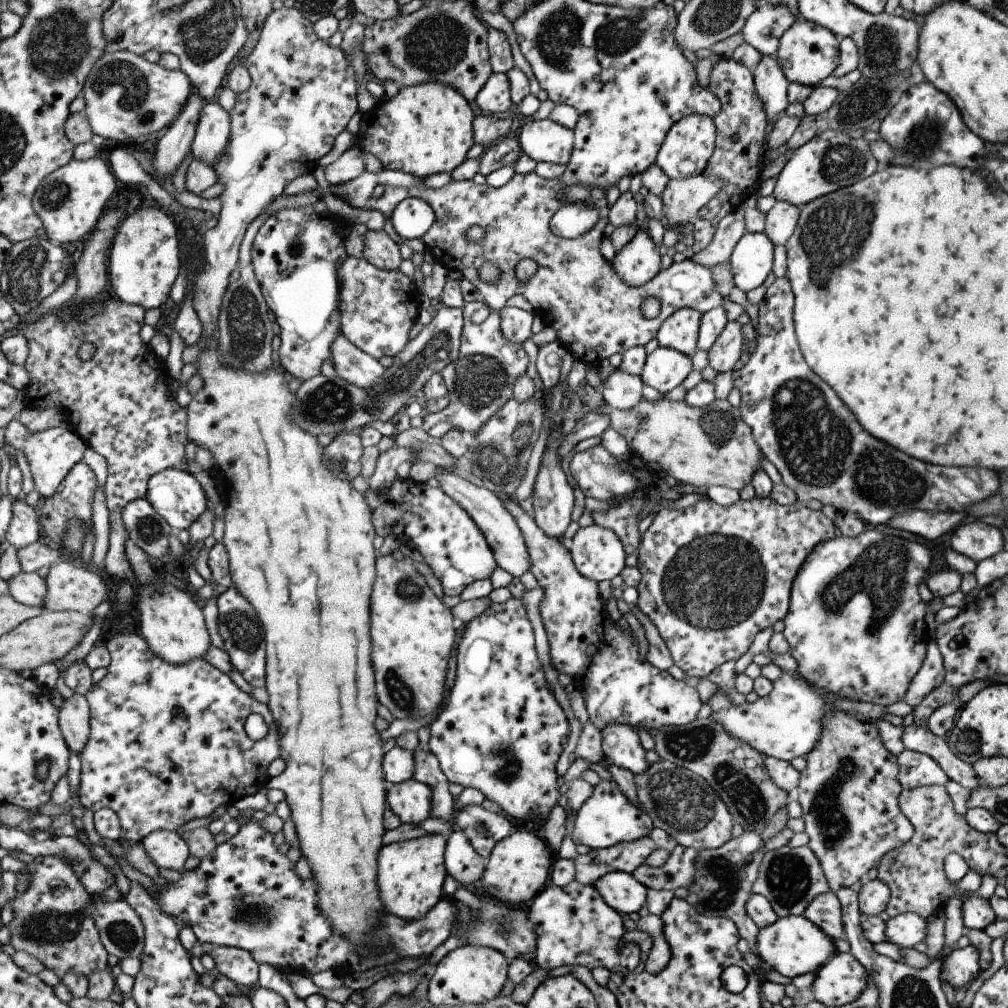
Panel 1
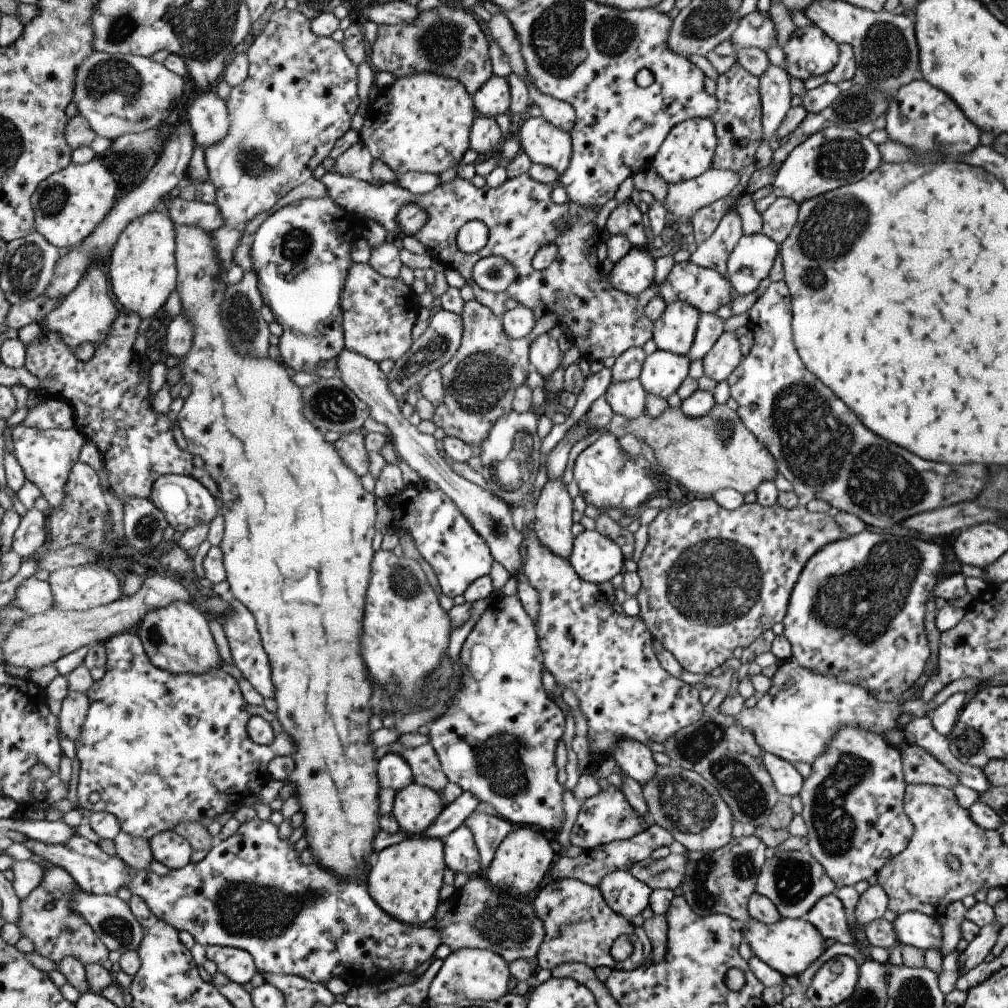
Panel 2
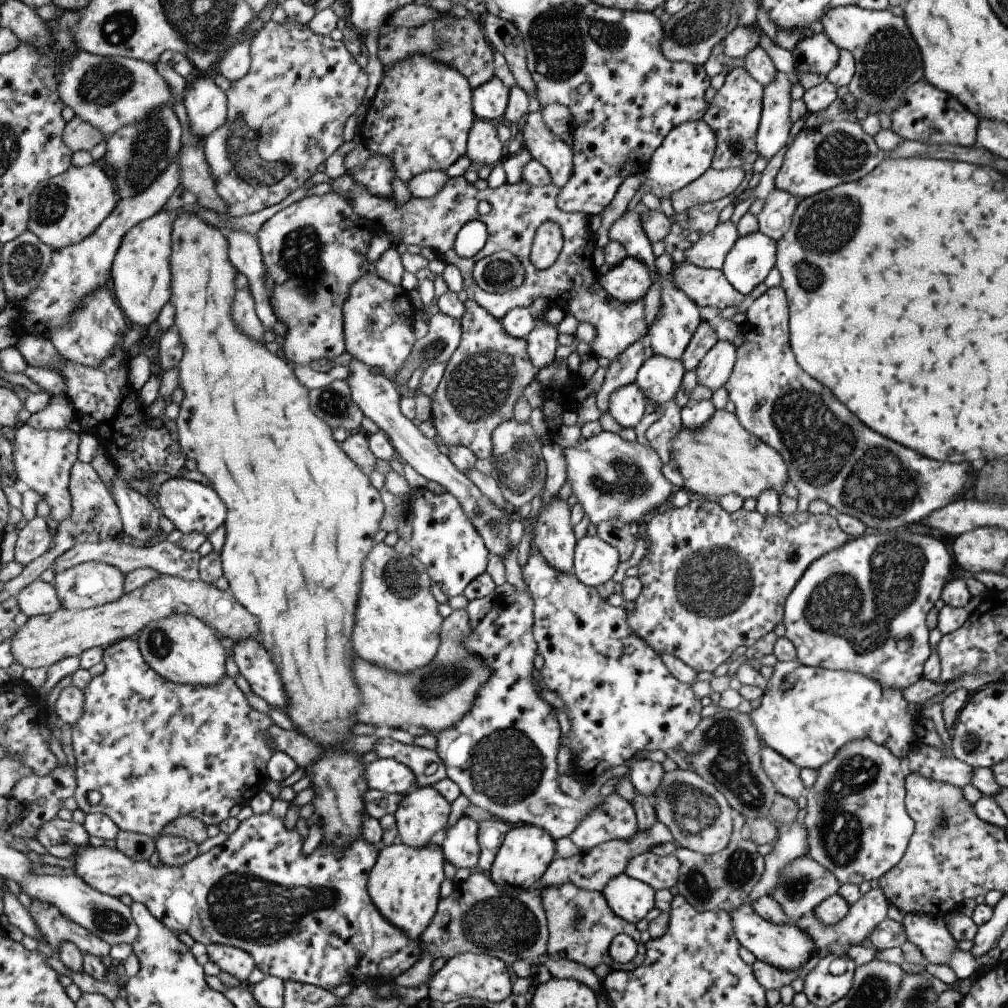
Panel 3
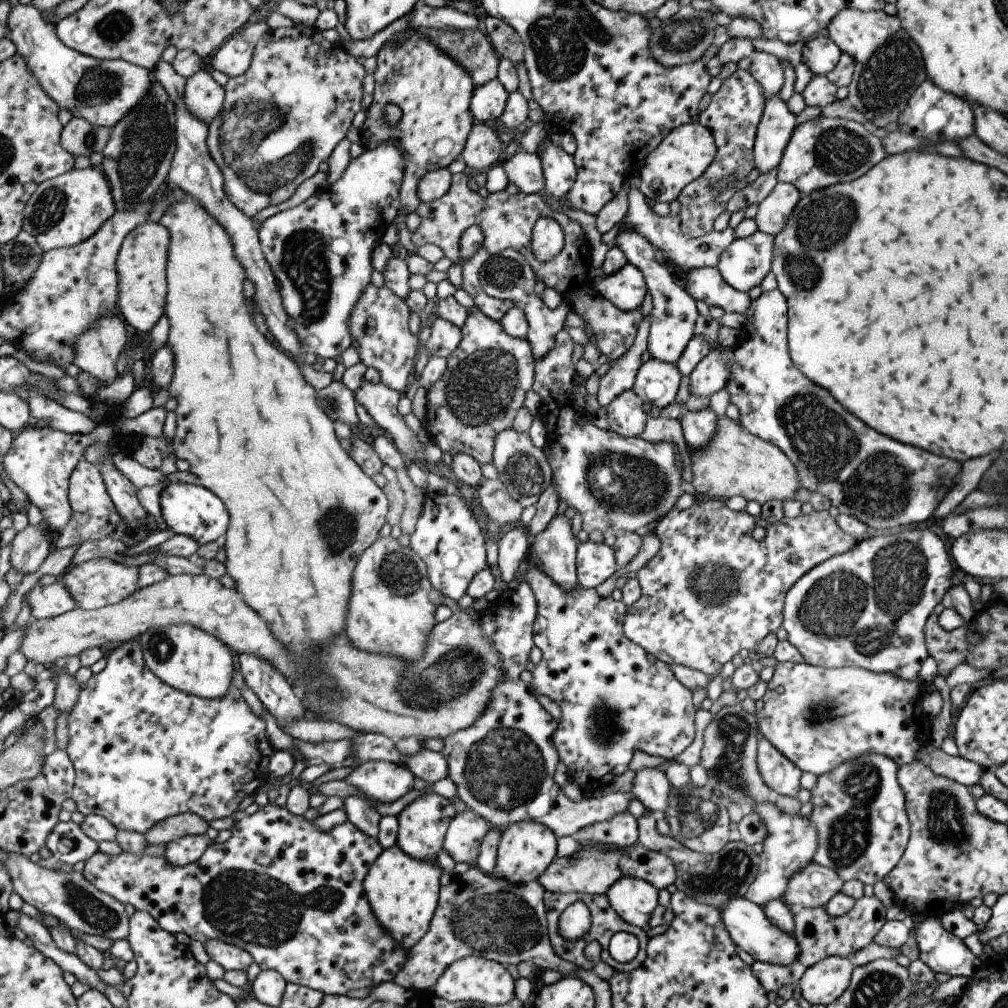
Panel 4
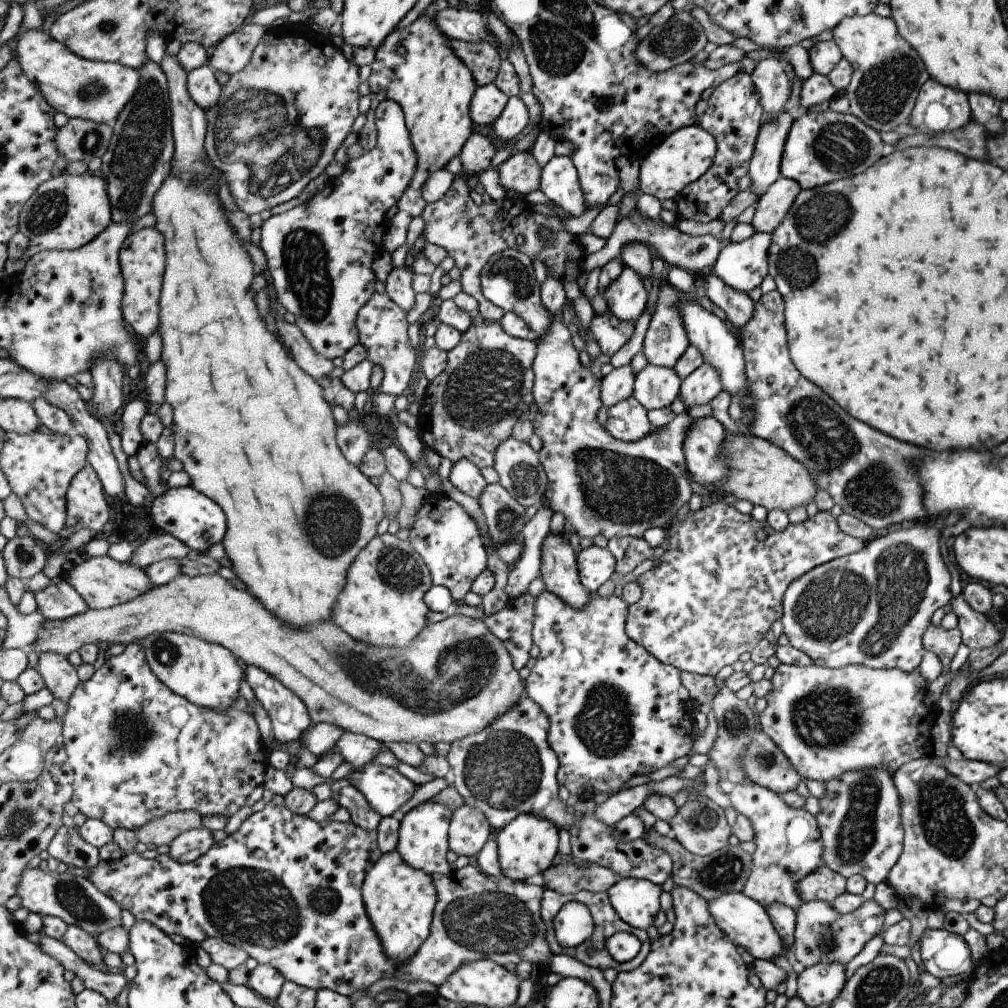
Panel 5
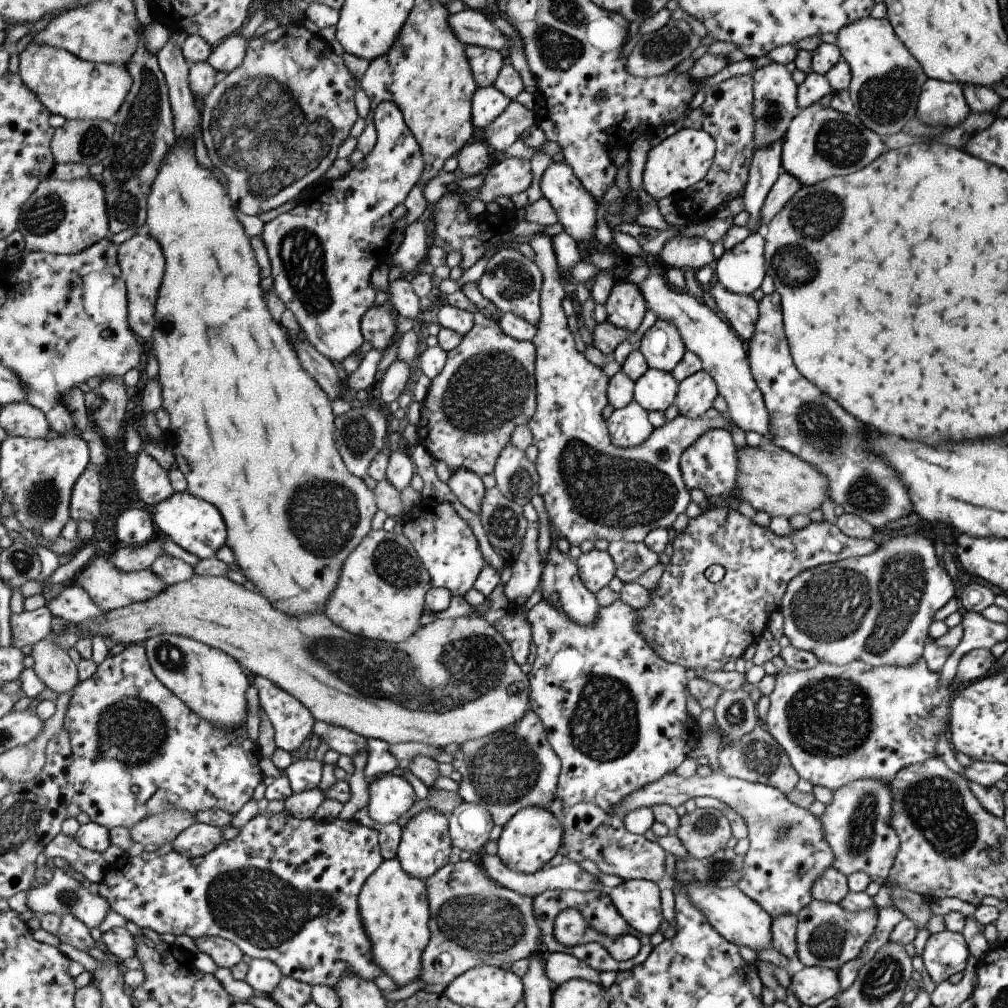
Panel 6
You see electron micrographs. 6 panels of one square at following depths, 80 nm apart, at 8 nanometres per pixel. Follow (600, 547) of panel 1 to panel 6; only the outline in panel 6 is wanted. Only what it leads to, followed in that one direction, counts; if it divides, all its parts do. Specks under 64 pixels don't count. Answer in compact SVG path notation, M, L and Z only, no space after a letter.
M593 547L587 553L581 553L576 561L580 581L593 593L601 590L613 577L614 562L607 551Z

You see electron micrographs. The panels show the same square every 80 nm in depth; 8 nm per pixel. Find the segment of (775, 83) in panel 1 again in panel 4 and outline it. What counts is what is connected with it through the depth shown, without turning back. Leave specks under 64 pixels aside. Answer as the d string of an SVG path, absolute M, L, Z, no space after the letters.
M778 94L764 99L752 146L753 164L759 175L777 168L783 149L796 127L795 117Z

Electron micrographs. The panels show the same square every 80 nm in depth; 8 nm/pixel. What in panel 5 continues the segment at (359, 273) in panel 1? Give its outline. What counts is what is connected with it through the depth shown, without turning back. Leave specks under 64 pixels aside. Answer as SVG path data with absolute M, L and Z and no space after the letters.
M385 290L384 293L373 293L371 300L363 306L356 320L360 332L360 344L365 347L366 358L374 365L379 365L384 372L379 390L393 396L399 396L407 390L417 364L419 347L411 346L407 334L409 328L407 311Z

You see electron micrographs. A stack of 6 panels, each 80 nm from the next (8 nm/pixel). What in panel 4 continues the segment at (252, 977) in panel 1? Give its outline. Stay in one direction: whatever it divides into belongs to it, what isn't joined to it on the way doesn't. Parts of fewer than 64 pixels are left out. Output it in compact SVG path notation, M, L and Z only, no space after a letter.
M215 940L204 944L211 960L218 962L225 970L247 970L253 964L253 955L241 947Z

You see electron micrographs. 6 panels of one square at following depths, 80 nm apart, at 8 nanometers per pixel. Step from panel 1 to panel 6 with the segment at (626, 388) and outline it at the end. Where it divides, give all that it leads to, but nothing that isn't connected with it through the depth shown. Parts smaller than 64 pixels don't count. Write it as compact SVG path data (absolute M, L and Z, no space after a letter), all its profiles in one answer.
M631 400L608 416L608 438L618 447L640 445L654 428L647 421L647 411Z

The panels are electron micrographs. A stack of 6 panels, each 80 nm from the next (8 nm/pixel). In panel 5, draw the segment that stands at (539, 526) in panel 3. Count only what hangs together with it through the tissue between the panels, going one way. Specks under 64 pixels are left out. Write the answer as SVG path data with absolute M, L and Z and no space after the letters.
M548 531L542 546L542 578L545 589L559 595L572 607L582 607L588 603L591 594L577 578L579 568L575 568L575 554L563 532Z

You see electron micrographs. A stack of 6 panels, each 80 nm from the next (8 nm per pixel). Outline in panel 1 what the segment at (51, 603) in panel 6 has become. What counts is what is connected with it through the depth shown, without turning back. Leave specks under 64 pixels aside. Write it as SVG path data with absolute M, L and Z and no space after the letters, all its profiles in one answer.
M21 570L7 580L8 591L19 601L27 606L44 606L48 591L46 579L41 578L35 571L28 573Z

